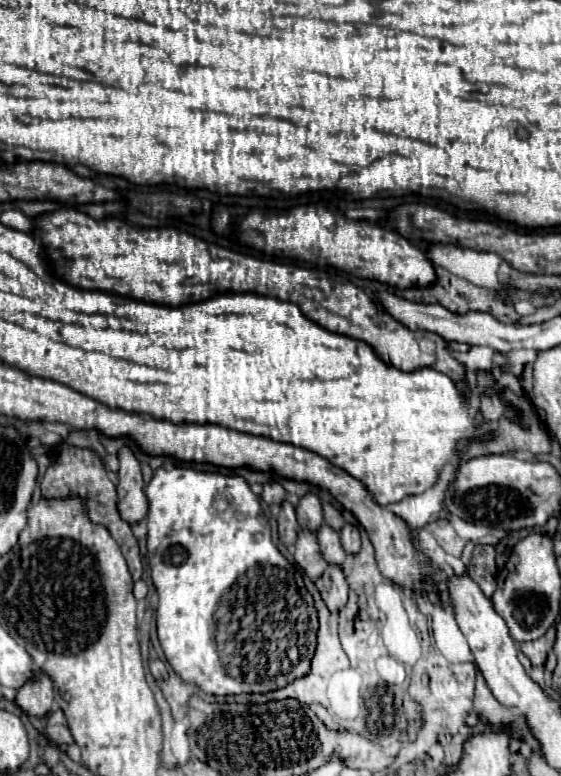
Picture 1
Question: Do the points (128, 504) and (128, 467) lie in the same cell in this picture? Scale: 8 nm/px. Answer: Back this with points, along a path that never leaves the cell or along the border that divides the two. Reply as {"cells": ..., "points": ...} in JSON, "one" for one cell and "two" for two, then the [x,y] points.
{"cells":"one","points":[[130,497]]}

